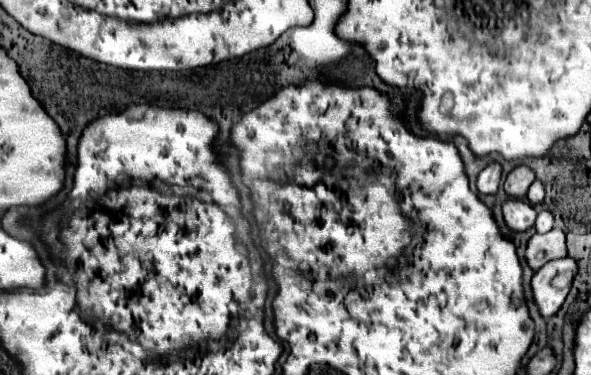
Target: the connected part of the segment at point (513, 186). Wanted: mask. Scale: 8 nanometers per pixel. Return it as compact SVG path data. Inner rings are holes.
M518 164L514 166L508 176L506 176L506 182L504 182L504 188L508 192L508 196L512 198L524 198L530 184L536 180L532 168L528 168L526 164Z

